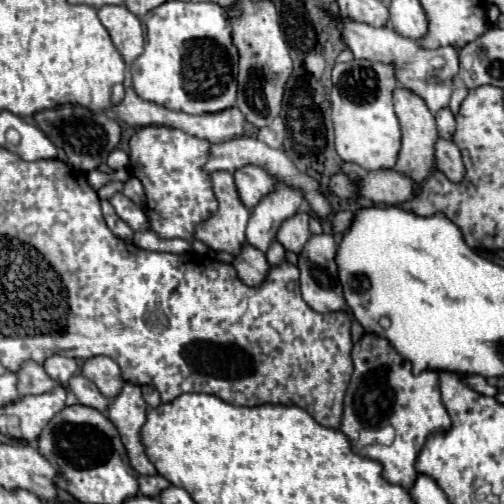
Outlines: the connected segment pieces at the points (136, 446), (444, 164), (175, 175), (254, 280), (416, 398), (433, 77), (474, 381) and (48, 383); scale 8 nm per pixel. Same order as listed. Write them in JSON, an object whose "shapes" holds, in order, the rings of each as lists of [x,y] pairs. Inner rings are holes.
{"shapes":[[[[124,384],[120,394],[110,402],[106,416],[112,420],[112,424],[120,432],[120,440],[126,448],[126,454],[130,458],[132,468],[138,474],[156,474],[154,464],[148,460],[144,446],[140,442],[140,428],[146,420],[148,406],[140,394],[140,386]]],[[[438,138],[436,140],[436,152],[434,152],[434,164],[438,170],[442,170],[452,182],[460,182],[464,178],[464,164],[460,150],[452,140]]],[[[146,126],[130,140],[130,174],[144,184],[144,212],[150,230],[160,238],[182,238],[192,242],[196,224],[210,218],[216,210],[210,178],[202,170],[208,160],[208,148],[210,144],[206,140],[188,136],[170,126]]],[[[250,244],[242,246],[240,254],[234,256],[232,266],[234,266],[238,278],[248,286],[260,286],[268,274],[268,268],[270,268],[264,252],[252,248]]],[[[364,334],[352,350],[354,358],[354,374],[346,390],[344,398],[344,416],[340,424],[340,432],[348,436],[352,448],[366,458],[372,458],[382,464],[382,476],[390,484],[400,484],[402,488],[410,488],[416,480],[416,456],[424,446],[426,438],[432,432],[448,430],[450,416],[440,400],[438,392],[438,374],[432,370],[424,370],[422,374],[414,376],[412,366],[404,360],[388,340],[376,334]],[[382,426],[394,426],[396,438],[392,446],[372,444],[364,448],[356,448],[356,440],[362,428],[374,430]]],[[[344,20],[344,42],[354,52],[356,58],[364,58],[370,62],[382,62],[382,64],[394,64],[396,68],[400,68],[400,70],[394,70],[396,80],[400,80],[400,84],[404,88],[422,96],[432,114],[436,114],[442,108],[448,108],[450,96],[452,96],[454,76],[458,74],[458,52],[456,52],[456,48],[446,46],[446,48],[426,50],[418,42],[400,36],[398,32],[390,30],[388,26],[374,28],[374,26],[358,24],[352,20]]],[[[464,376],[462,380],[464,380],[464,384],[468,384],[472,390],[476,390],[476,392],[480,392],[480,394],[484,394],[484,396],[496,396],[496,394],[498,394],[498,388],[490,386],[484,376]]],[[[32,360],[22,362],[20,370],[16,372],[16,378],[18,378],[16,388],[22,394],[42,394],[58,386],[54,380],[48,380],[48,374],[44,372],[44,368]]]]}

